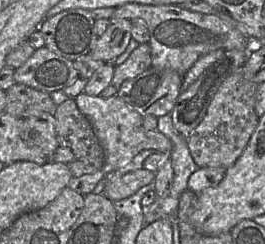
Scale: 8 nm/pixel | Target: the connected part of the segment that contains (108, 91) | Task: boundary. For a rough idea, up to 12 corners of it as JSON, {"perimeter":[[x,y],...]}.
{"perimeter":[[140,44],[99,96],[116,96],[124,81],[152,67],[151,46]]}

